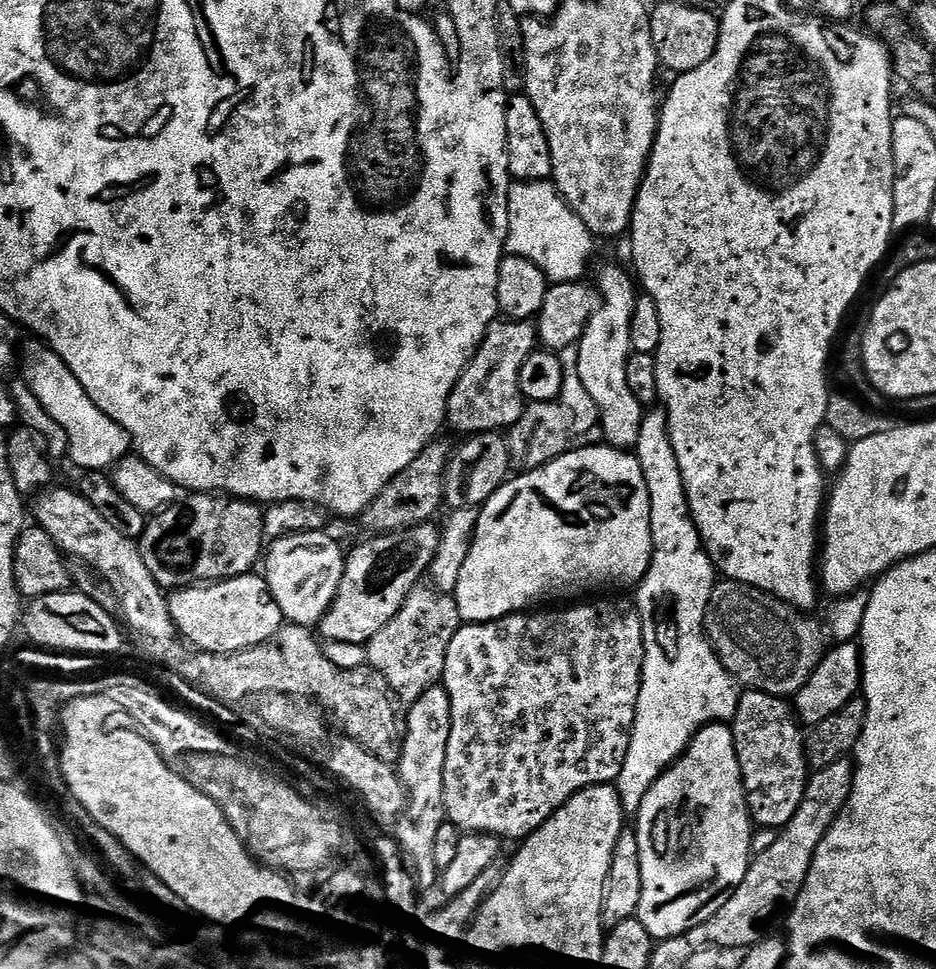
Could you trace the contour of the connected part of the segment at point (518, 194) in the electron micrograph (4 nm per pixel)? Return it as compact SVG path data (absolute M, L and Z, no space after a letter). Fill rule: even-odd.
M521 180L508 190L508 242L506 252L534 262L552 284L585 279L588 259L592 256L592 231L574 214L555 183L547 180Z

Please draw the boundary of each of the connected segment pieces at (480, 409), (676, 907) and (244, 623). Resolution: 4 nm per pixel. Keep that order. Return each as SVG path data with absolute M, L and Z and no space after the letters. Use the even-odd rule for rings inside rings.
M497 319L478 346L474 358L458 378L448 399L447 427L463 434L500 432L512 427L522 418L526 401L518 376L526 358L538 348L538 328L532 320Z
M724 722L704 725L704 729L690 741L682 755L656 779L654 786L650 786L646 798L642 798L642 806L640 811L635 813L634 820L636 820L634 827L638 834L639 853L642 854L642 902L638 918L651 933L653 941L669 940L670 937L682 934L686 930L706 922L706 918L718 914L718 910L722 910L722 906L726 906L726 902L734 894L734 890L738 890L738 886L742 886L742 878L746 878L746 870L752 863L754 855L752 847L754 821L748 812L748 798L744 794L742 770L738 766L738 754L734 750L734 734L731 727Z
M260 574L235 576L229 580L217 580L199 586L175 589L168 596L168 609L173 622L176 623L177 633L181 637L184 635L193 644L191 646L193 649L217 654L237 652L256 646L266 638L274 638L276 631L286 622L278 602L274 602L274 594L270 594L268 584Z

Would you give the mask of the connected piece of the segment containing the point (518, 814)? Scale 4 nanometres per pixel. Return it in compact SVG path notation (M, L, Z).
M628 599L628 600L600 600L600 601L598 601L598 602L597 602L597 604L584 604L584 603L588 603L588 602L576 602L576 603L573 603L573 604L572 604L572 605L571 605L571 606L564 606L564 607L561 607L561 608L564 608L564 609L562 609L562 610L561 610L561 612L540 612L540 611L544 611L544 610L536 610L536 611L533 611L533 612L532 612L532 613L531 613L531 614L513 614L513 615L511 615L511 616L503 616L503 617L502 617L502 619L500 619L500 620L491 620L491 621L490 621L490 623L488 623L488 624L469 624L469 623L467 623L467 622L464 622L464 623L463 623L463 624L461 624L461 626L460 626L460 628L459 628L459 630L458 630L458 631L457 631L457 633L456 633L456 634L454 634L454 638L452 638L452 639L451 639L451 641L450 641L450 646L449 646L449 650L447 650L447 651L446 651L446 662L445 662L445 670L444 670L444 675L443 675L443 677L442 677L442 687L444 687L444 689L445 689L445 690L447 690L447 691L448 691L448 697L449 697L449 698L450 698L450 722L451 722L451 723L452 723L452 725L451 725L451 726L450 726L450 742L449 742L449 743L448 743L448 745L447 745L447 746L446 746L446 774L445 774L445 775L444 775L444 810L445 810L445 813L446 813L446 816L447 816L447 819L448 819L448 820L449 820L449 821L451 821L451 823L453 823L453 824L455 824L455 825L456 825L456 827L457 827L457 828L459 828L459 829L461 829L461 830L463 830L463 831L464 831L464 832L490 832L490 833L492 833L492 834L493 834L493 835L495 835L495 836L498 836L498 837L501 837L501 838L507 838L507 836L509 836L509 838L510 838L510 839L512 839L512 840L516 840L516 841L515 841L515 842L520 842L520 841L523 841L523 840L524 840L524 839L525 839L525 838L527 838L527 837L528 837L528 835L529 835L529 834L530 834L530 833L531 833L531 832L537 832L537 830L538 830L538 829L540 829L540 827L541 827L541 826L543 826L543 825L544 825L544 823L546 823L546 822L547 822L547 821L548 821L548 820L549 820L549 819L550 819L550 817L552 817L552 815L554 815L554 814L555 814L555 812L557 812L557 810L558 810L558 809L560 809L560 808L561 808L561 807L562 807L562 805L564 805L564 804L565 804L565 802L567 802L567 801L568 801L568 799L569 799L569 798L570 798L570 797L571 797L571 796L575 796L575 795L576 795L576 793L577 793L577 792L581 792L581 790L583 790L583 789L584 789L584 788L592 788L592 787L594 787L594 786L595 786L595 784L612 784L612 783L613 783L613 782L614 782L614 781L615 781L615 780L616 780L616 779L618 779L618 778L619 778L619 777L620 777L620 767L621 767L621 766L622 766L622 762L623 762L623 761L624 761L624 759L625 759L625 758L626 758L626 754L627 754L627 753L628 753L628 747L629 747L629 746L630 746L630 738L631 738L631 737L632 737L632 727L633 727L633 726L634 726L634 722L635 722L635 721L636 721L636 707L637 707L637 706L638 706L638 694L639 694L639 693L640 693L640 683L641 683L641 682L642 682L642 678L643 678L643 677L644 677L644 627L643 627L643 626L642 626L642 618L641 618L641 617L640 617L640 612L639 612L639 611L638 611L638 610L637 610L637 609L636 609L636 605L635 605L635 603L633 603L633 601L632 601L632 600L631 600L631 599Z

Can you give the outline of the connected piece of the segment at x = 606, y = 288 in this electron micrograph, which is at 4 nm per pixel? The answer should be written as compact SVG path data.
M608 264L594 277L601 298L600 309L585 326L576 356L576 369L580 371L582 384L600 407L599 427L604 428L603 439L611 447L621 450L635 449L646 411L645 405L634 398L630 385L626 383L626 362L633 353L631 319L638 297L637 281L629 276L622 269Z

